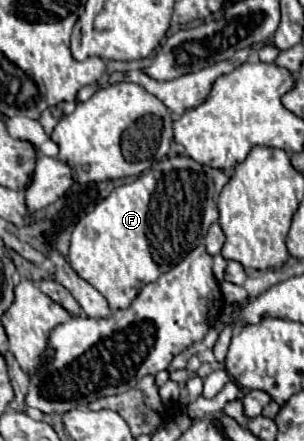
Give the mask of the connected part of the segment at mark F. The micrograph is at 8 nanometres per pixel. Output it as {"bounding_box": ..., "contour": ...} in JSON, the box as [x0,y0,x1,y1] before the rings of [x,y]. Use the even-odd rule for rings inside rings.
{"bounding_box":[68,156,215,308],"contour":[[[187,156],[163,158],[135,182],[115,188],[107,198],[98,201],[79,218],[79,224],[71,234],[68,262],[83,280],[105,296],[109,308],[127,308],[145,284],[155,282],[161,274],[169,272],[173,262],[179,264],[199,244],[203,204],[207,204],[209,198],[213,200],[213,196],[215,188],[209,166],[203,166]]]}

